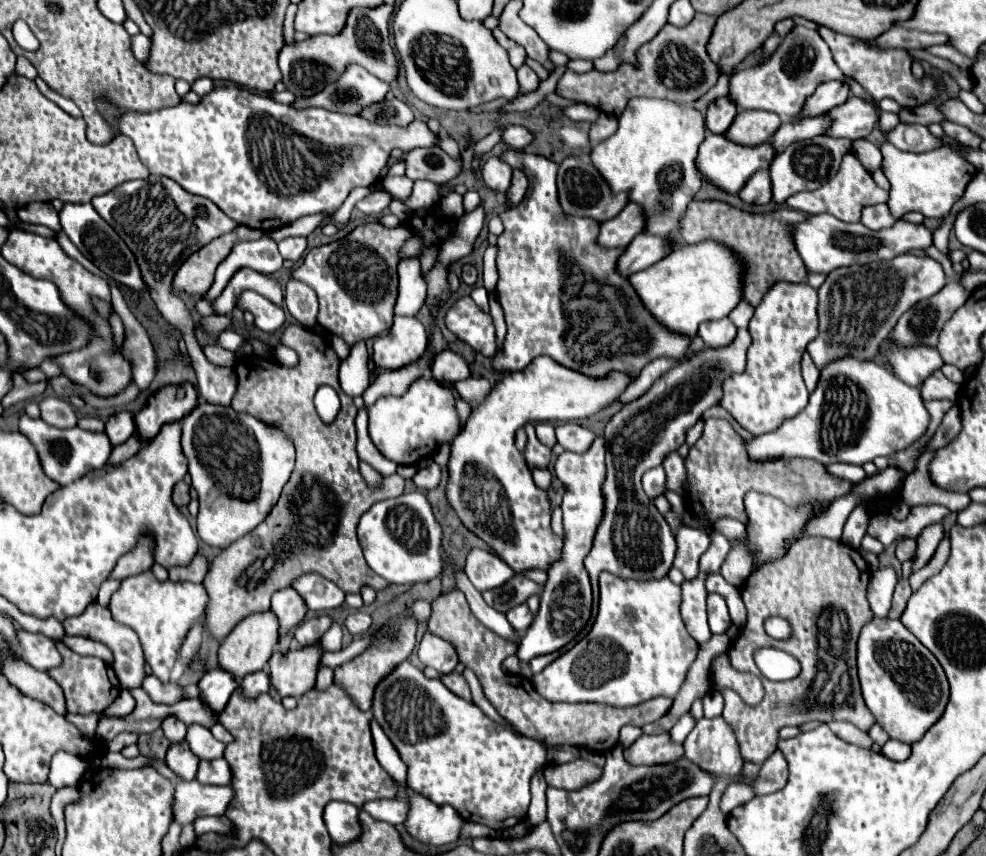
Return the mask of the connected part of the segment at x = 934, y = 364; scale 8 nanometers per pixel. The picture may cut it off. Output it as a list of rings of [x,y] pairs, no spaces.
[[[892,337],[882,341],[878,357],[898,379],[912,387],[920,387],[920,383],[932,375],[932,371],[938,371],[944,365],[936,347],[908,345],[896,349]]]

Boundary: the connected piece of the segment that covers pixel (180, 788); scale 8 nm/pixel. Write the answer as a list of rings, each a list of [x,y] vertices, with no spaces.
[[[180,781],[176,785],[176,821],[192,823],[204,815],[224,815],[234,799],[232,785],[202,785],[200,781]]]

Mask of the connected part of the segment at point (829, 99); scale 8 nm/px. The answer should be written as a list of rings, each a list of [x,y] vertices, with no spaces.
[[[828,81],[822,83],[812,99],[808,99],[808,103],[804,105],[802,111],[830,111],[832,107],[838,107],[840,103],[844,103],[850,95],[850,87],[842,81]]]

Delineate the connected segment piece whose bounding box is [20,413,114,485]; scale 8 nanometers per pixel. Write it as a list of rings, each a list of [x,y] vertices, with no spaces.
[[[26,413],[20,415],[20,431],[34,443],[46,475],[60,485],[74,483],[76,479],[80,479],[80,475],[86,475],[88,471],[104,467],[114,449],[114,445],[110,443],[106,433],[92,433],[92,431],[84,431],[80,427],[56,429],[56,427],[44,423],[42,419],[30,419]]]

